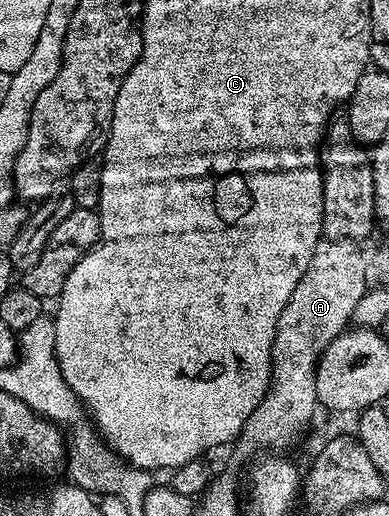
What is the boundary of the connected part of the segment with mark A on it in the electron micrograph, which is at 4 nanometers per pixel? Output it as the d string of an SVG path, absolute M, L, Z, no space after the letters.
M320 239L313 261L309 261L309 269L305 269L301 281L297 281L297 289L293 289L285 309L281 309L281 321L277 321L271 350L271 388L265 393L261 405L253 409L253 417L245 421L239 434L237 448L241 454L258 456L289 446L317 412L319 398L315 366L324 351L334 344L331 342L349 327L357 301L369 288L367 263L359 247L353 239Z

